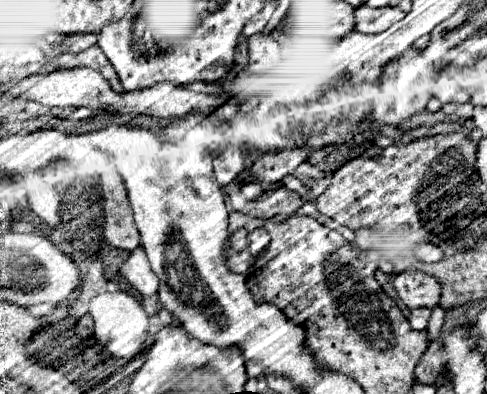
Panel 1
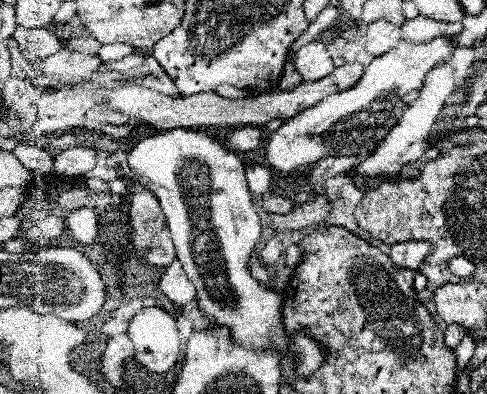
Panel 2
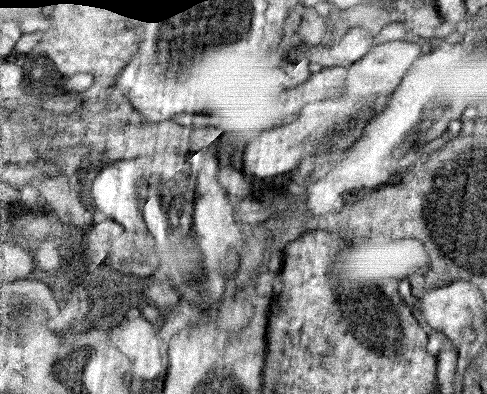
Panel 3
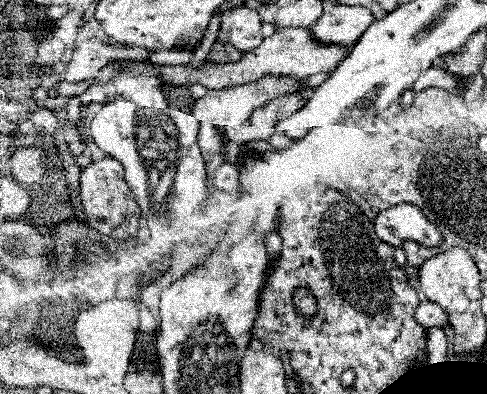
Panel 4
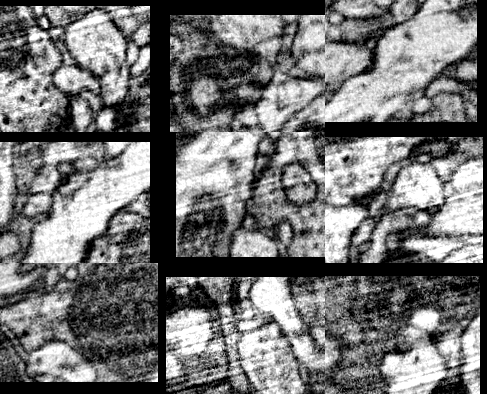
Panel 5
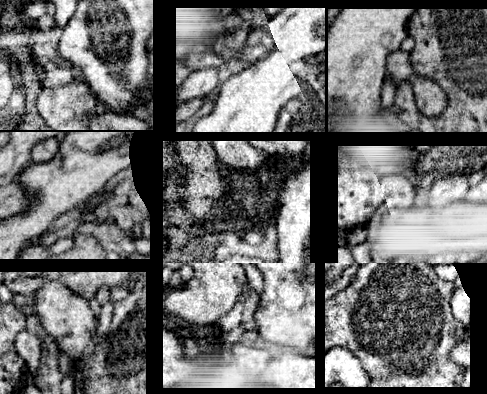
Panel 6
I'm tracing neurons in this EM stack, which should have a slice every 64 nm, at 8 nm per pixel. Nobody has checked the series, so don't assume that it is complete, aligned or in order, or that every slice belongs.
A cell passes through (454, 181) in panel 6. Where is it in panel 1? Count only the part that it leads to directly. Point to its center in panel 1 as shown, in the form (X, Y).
(338, 19)

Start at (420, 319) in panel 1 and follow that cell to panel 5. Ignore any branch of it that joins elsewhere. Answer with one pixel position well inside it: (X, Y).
(70, 79)

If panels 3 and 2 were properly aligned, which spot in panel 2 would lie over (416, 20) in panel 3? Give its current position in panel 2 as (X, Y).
(437, 16)

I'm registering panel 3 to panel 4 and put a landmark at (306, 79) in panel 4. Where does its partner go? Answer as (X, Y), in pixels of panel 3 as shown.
(354, 116)

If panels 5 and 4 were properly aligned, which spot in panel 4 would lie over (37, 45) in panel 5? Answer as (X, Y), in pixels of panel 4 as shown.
(394, 284)

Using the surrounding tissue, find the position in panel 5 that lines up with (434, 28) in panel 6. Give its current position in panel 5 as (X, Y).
(117, 262)

